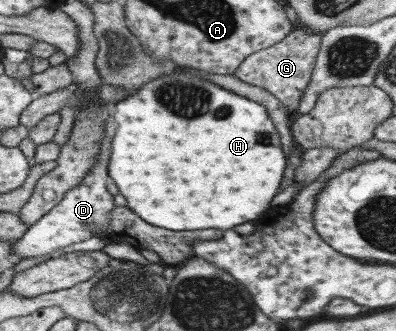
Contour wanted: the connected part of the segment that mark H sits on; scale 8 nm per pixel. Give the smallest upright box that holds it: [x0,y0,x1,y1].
[107,67,285,231]

